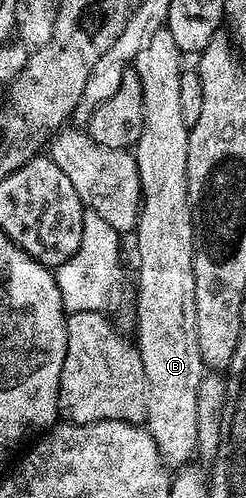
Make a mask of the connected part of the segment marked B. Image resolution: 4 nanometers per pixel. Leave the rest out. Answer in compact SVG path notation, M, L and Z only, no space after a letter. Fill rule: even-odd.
M168 26L155 30L147 38L143 50L134 58L131 68L139 74L139 82L143 82L143 134L139 134L135 145L137 157L137 169L141 179L141 213L137 219L135 237L137 236L137 312L135 311L135 347L143 358L143 374L147 378L147 414L145 424L159 450L162 460L170 469L176 470L190 463L197 455L196 448L196 402L200 380L204 378L207 371L205 363L199 354L199 338L195 330L195 266L193 265L193 205L189 202L189 187L187 186L187 142L189 141L189 130L187 122L183 122L183 101L179 98L179 82L183 71L183 53L179 45L175 43L175 37L171 35Z

